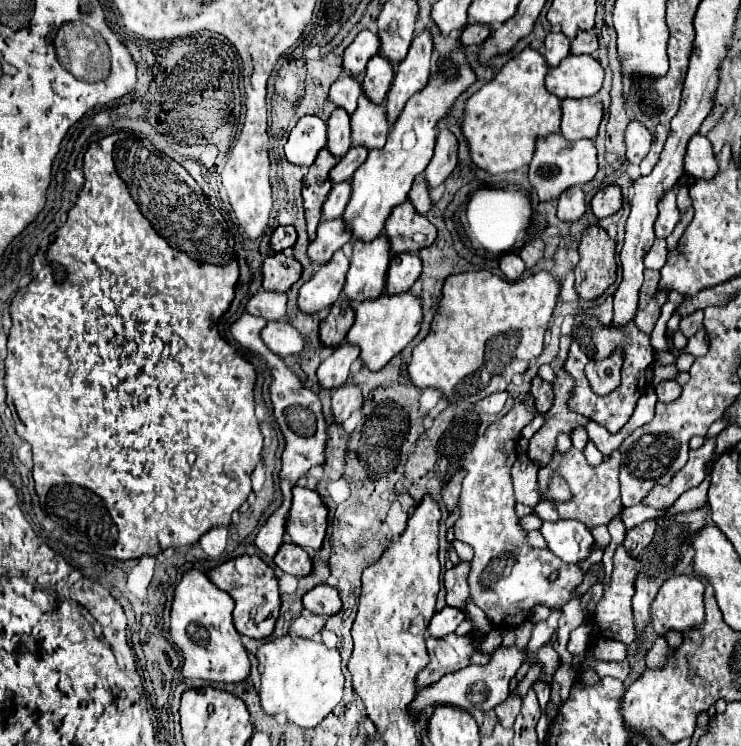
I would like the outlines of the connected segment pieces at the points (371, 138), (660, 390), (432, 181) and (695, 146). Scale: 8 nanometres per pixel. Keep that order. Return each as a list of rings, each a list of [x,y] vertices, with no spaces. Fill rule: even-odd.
[[[365,95],[359,97],[359,107],[351,115],[351,141],[353,145],[363,145],[369,151],[381,149],[387,141],[389,125],[385,117],[385,107],[371,103]]]
[[[675,379],[661,381],[661,383],[655,387],[657,399],[659,399],[661,403],[671,403],[671,401],[675,401],[675,399],[679,397],[679,391],[681,391],[681,387],[679,387],[679,383],[677,383]]]
[[[441,129],[437,133],[437,143],[435,143],[435,155],[427,169],[423,171],[423,177],[431,189],[439,187],[455,169],[457,165],[457,139],[451,131]]]
[[[699,133],[691,137],[683,169],[685,169],[685,173],[693,175],[695,179],[711,179],[715,175],[717,159],[713,155],[711,143],[707,137],[703,137]]]

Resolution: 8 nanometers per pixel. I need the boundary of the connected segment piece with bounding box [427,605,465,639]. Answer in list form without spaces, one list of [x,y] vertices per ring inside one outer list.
[[[447,605],[443,611],[439,611],[439,613],[433,615],[427,633],[429,633],[429,637],[437,637],[437,639],[439,639],[439,637],[445,637],[445,635],[453,633],[463,619],[465,619],[463,611],[459,611],[459,609],[455,609],[455,607],[449,607],[449,605]]]

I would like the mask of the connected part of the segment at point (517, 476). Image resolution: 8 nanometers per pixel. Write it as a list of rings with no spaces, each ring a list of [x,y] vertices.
[[[525,453],[517,457],[517,461],[511,467],[511,477],[513,477],[513,489],[515,489],[515,499],[517,503],[535,507],[539,503],[539,487],[537,487],[537,471]]]

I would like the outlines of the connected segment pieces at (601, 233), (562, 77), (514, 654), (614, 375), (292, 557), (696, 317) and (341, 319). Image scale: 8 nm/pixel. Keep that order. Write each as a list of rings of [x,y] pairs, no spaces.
[[[589,225],[579,241],[575,289],[583,299],[597,299],[617,277],[615,241],[599,225]]]
[[[569,55],[545,77],[545,87],[559,99],[583,99],[595,95],[603,85],[603,69],[589,55]]]
[[[545,645],[543,649],[537,651],[537,655],[531,655],[527,651],[521,653],[517,647],[499,647],[493,655],[491,655],[491,661],[483,667],[479,665],[467,665],[465,669],[461,669],[459,673],[449,673],[445,675],[441,681],[425,687],[423,691],[417,693],[415,701],[411,701],[411,717],[415,717],[415,721],[419,721],[423,709],[429,709],[429,707],[437,707],[437,705],[451,705],[451,707],[459,707],[459,709],[481,709],[481,711],[489,711],[493,709],[495,705],[503,703],[507,699],[507,691],[509,691],[509,683],[511,679],[515,677],[517,669],[521,667],[521,663],[529,659],[531,663],[541,663],[543,665],[543,681],[551,681],[555,669],[559,667],[559,655],[555,653],[553,647]]]
[[[620,349],[611,353],[607,359],[590,361],[585,367],[585,375],[598,395],[608,395],[620,385],[623,354]]]
[[[283,543],[275,555],[275,563],[281,571],[291,573],[295,577],[303,577],[311,571],[311,557],[305,553],[303,547],[295,543]]]
[[[695,311],[695,313],[691,313],[689,317],[683,317],[679,329],[681,329],[687,337],[693,337],[697,331],[701,331],[701,329],[703,329],[703,311]]]
[[[339,299],[331,305],[329,315],[319,325],[319,341],[323,347],[335,349],[347,335],[353,323],[353,309],[349,303]]]

